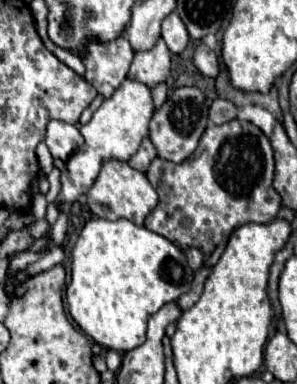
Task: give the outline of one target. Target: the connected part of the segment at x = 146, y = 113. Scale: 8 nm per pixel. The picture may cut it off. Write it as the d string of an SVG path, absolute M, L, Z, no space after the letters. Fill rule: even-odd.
M124 79L124 83L114 91L110 99L104 99L102 105L94 111L92 119L80 127L80 133L84 137L84 145L78 147L66 161L66 167L62 169L62 189L58 195L60 203L74 203L80 195L88 193L94 185L104 161L116 159L116 161L128 161L136 149L140 147L142 139L148 135L148 123L152 119L154 107L152 107L152 95L150 89L138 81Z

